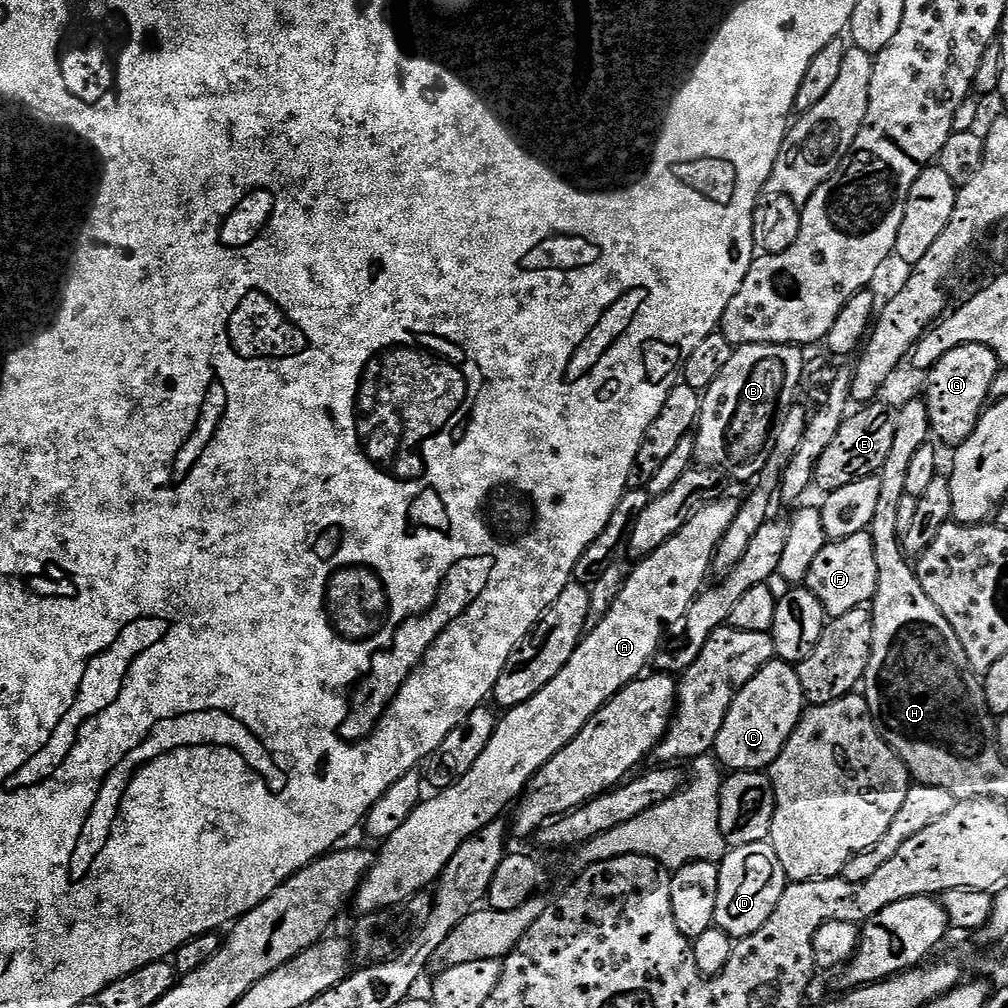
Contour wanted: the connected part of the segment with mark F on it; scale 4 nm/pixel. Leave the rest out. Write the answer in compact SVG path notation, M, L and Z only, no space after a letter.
M871 531L859 532L850 538L825 543L810 562L803 583L822 602L829 617L841 616L855 608L863 608L871 601L878 586L878 561L874 559Z

